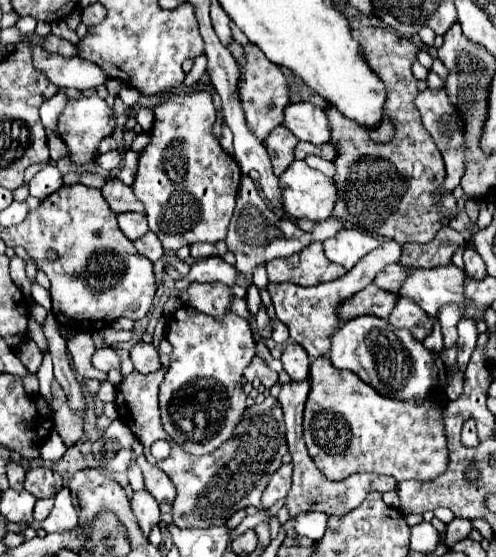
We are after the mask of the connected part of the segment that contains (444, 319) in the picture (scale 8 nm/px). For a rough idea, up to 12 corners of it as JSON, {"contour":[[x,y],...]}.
{"contour":[[441,307],[437,321],[445,347],[457,341],[457,323],[463,307]]}

